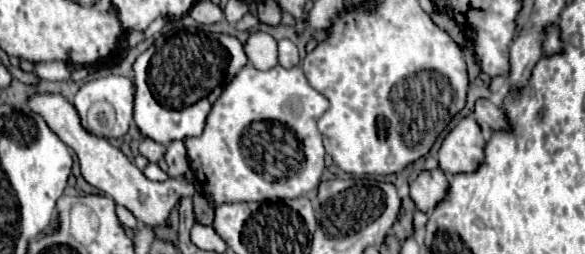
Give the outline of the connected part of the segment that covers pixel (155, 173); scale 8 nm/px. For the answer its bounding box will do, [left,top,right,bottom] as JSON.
[143,163,169,181]

